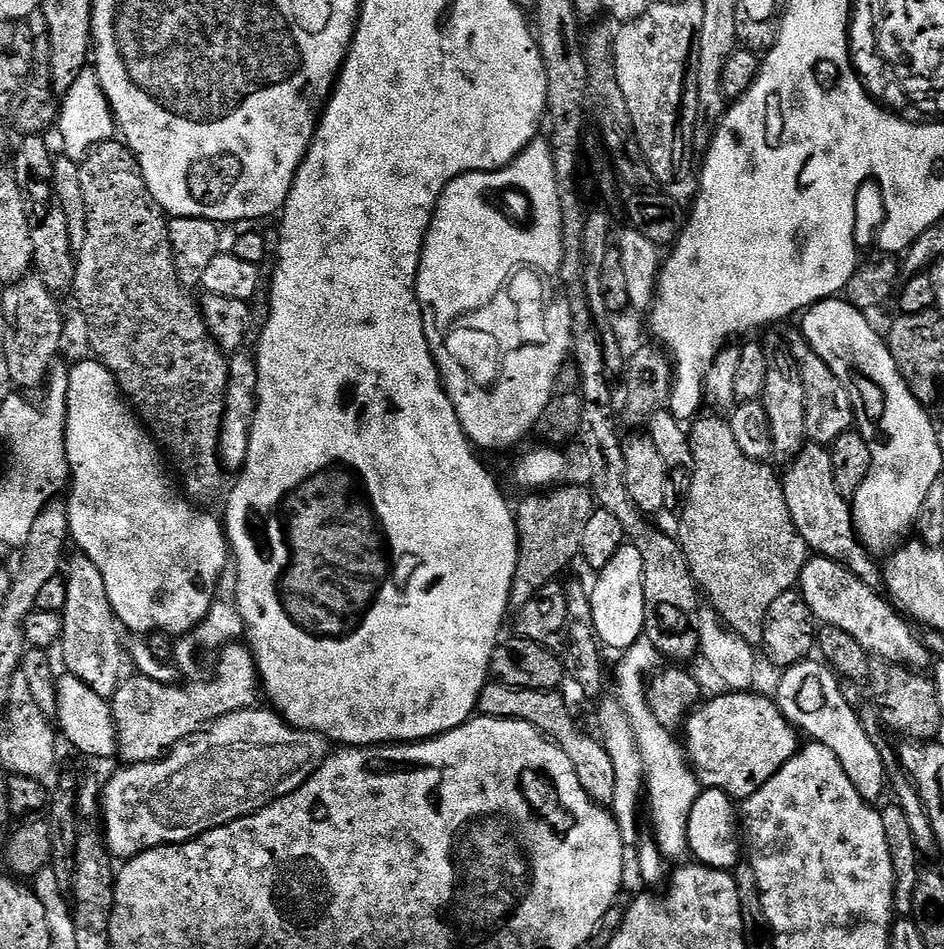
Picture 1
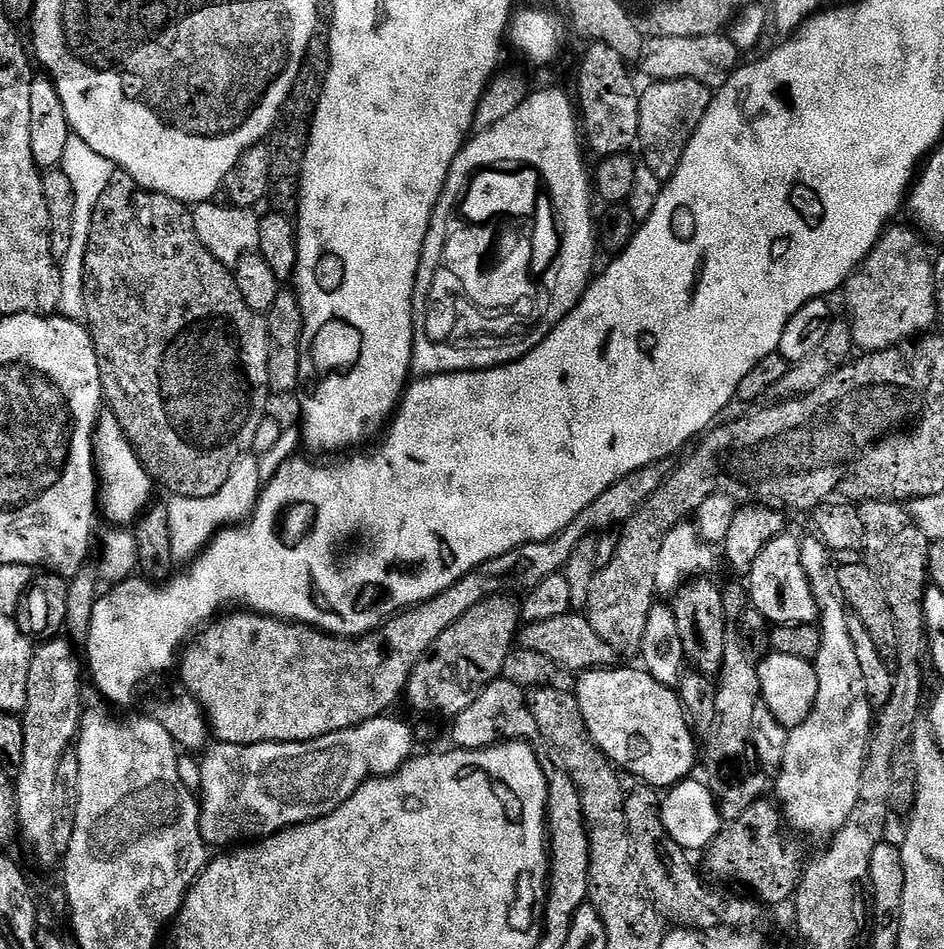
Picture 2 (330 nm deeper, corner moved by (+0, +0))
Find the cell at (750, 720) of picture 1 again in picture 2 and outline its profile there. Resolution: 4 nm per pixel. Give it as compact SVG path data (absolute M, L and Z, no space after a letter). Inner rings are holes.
M620 667L593 668L579 673L574 695L582 710L586 730L600 748L600 753L611 760L617 769L623 770L629 776L636 776L639 780L645 780L650 787L657 790L672 789L681 780L689 779L693 775L692 767L698 764L694 729L688 723L679 695L673 689L662 686L662 682L645 672L643 667Z

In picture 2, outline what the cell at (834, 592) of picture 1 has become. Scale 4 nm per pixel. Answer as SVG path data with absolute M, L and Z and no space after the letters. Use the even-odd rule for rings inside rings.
M785 534L774 538L762 554L758 554L758 562L746 575L746 591L753 609L760 612L769 625L777 624L816 624L820 615L820 605L816 603L816 595L812 593L812 583L808 581L806 570L802 566L800 553L801 537Z

